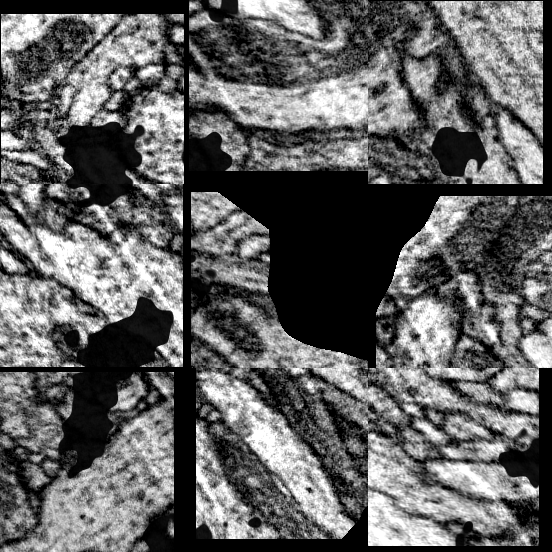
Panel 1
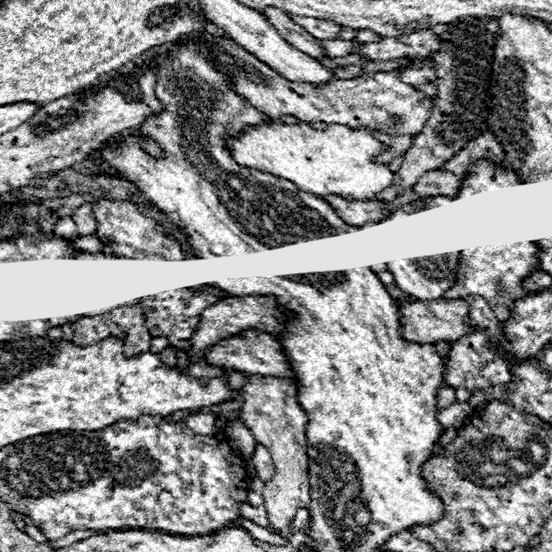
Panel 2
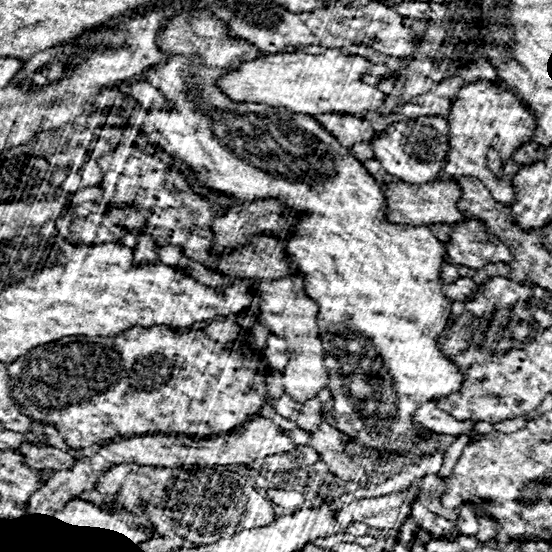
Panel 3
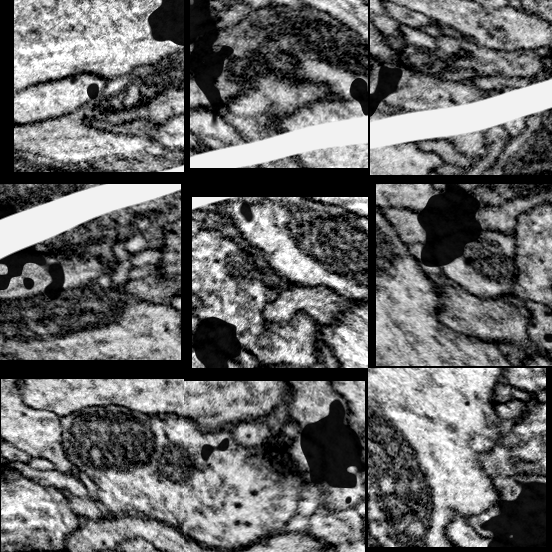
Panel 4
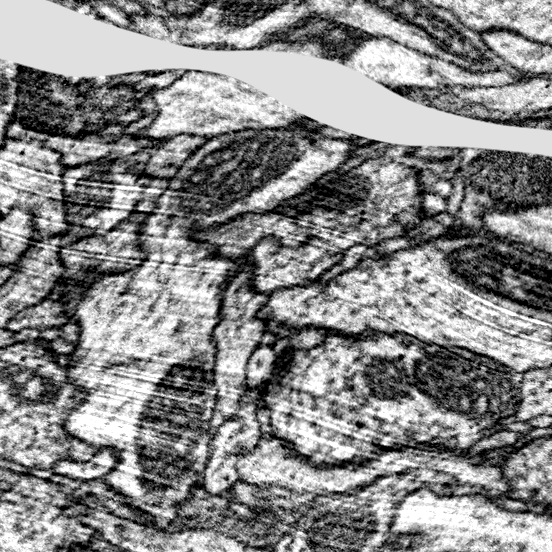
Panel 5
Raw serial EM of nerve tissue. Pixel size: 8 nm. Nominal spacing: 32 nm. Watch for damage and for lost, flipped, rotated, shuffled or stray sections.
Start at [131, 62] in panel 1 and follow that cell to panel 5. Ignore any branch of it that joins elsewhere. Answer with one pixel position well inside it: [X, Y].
[238, 335]

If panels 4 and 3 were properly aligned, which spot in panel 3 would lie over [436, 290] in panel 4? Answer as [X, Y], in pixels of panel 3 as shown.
[378, 187]

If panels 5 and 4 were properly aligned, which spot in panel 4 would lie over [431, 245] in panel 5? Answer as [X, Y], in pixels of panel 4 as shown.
[146, 300]

